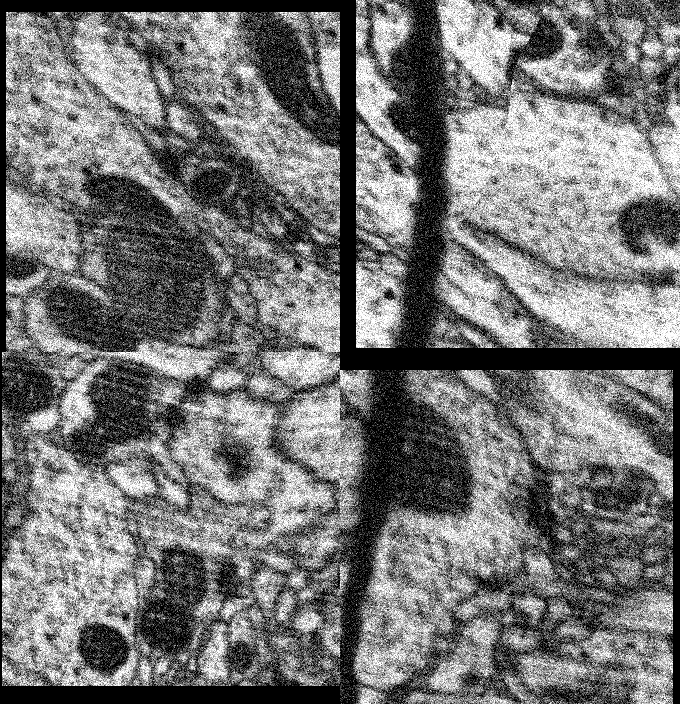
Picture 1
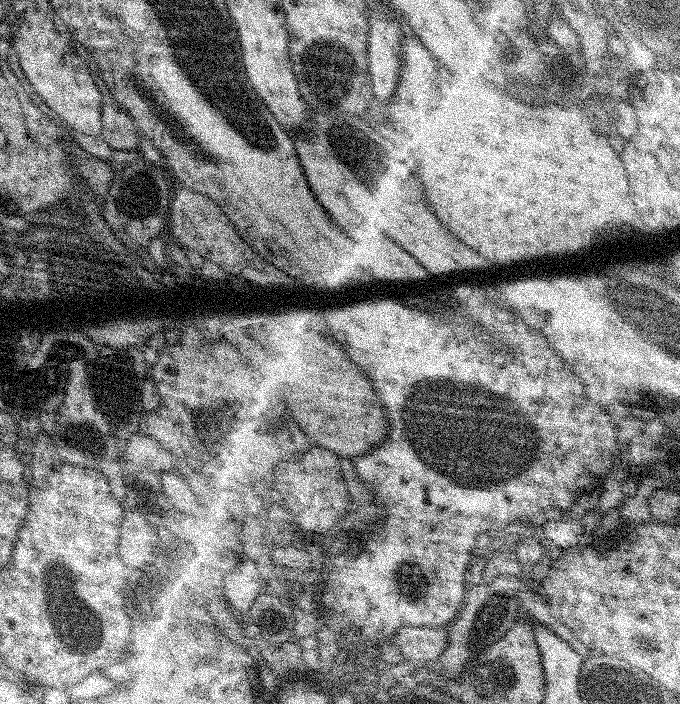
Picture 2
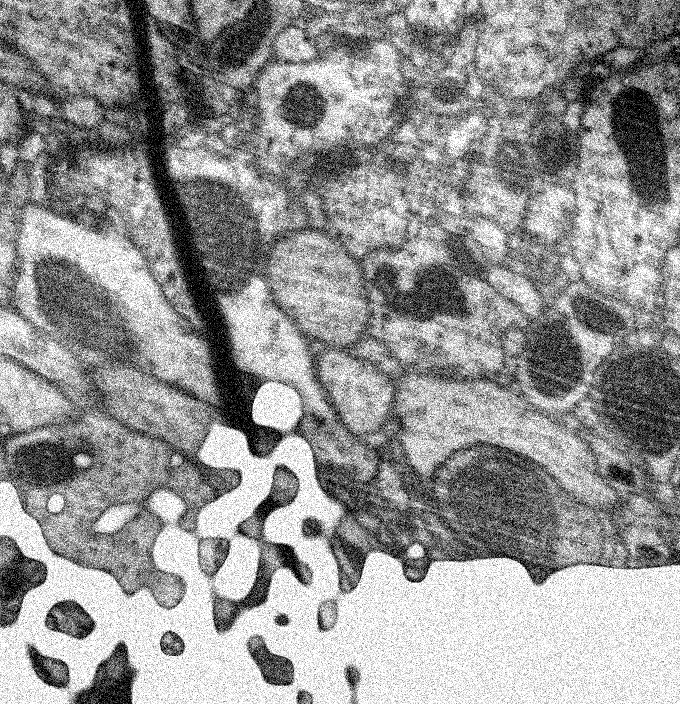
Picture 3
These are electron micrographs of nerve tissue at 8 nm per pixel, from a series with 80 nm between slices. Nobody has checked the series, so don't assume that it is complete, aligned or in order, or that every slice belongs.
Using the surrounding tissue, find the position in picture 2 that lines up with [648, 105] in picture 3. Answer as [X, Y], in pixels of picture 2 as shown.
[67, 642]

